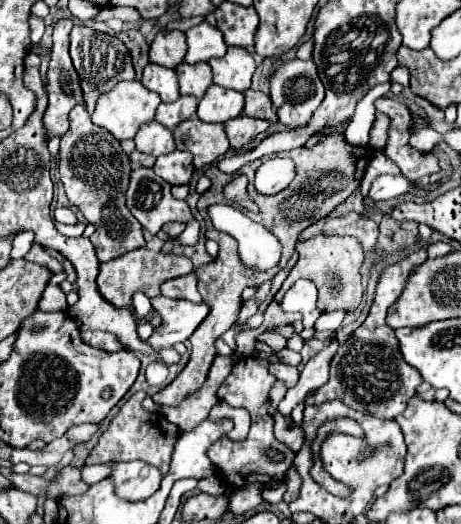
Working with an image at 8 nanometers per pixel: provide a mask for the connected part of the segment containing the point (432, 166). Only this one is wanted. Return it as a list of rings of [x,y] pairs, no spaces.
[[[390,130],[388,132],[388,142],[386,142],[386,148],[384,148],[384,154],[388,158],[392,158],[398,168],[402,170],[402,174],[416,182],[418,178],[422,176],[430,176],[434,172],[440,170],[438,166],[438,158],[434,154],[428,154],[428,152],[420,152],[416,148],[412,148],[408,144],[408,138],[412,136],[414,130],[410,132],[398,132],[398,130]]]

